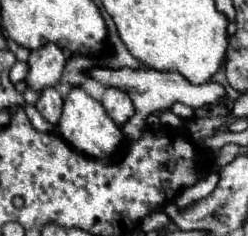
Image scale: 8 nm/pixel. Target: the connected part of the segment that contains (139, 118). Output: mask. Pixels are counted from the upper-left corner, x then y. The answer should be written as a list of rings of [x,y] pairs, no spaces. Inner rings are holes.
[[[92,67],[90,71],[86,71],[86,75],[98,83],[102,83],[104,87],[118,87],[122,91],[126,91],[134,103],[134,115],[122,125],[122,133],[126,139],[138,139],[140,133],[144,131],[146,125],[146,117],[150,113],[156,111],[164,111],[170,109],[174,103],[184,103],[192,109],[198,107],[206,107],[206,105],[216,105],[222,97],[224,97],[224,87],[218,83],[204,83],[204,85],[192,85],[188,83],[182,75],[178,73],[170,73],[170,71],[156,71],[156,69],[148,69],[148,67],[140,67],[140,69],[130,69],[130,67],[122,67],[122,69],[110,69],[110,67]]]

